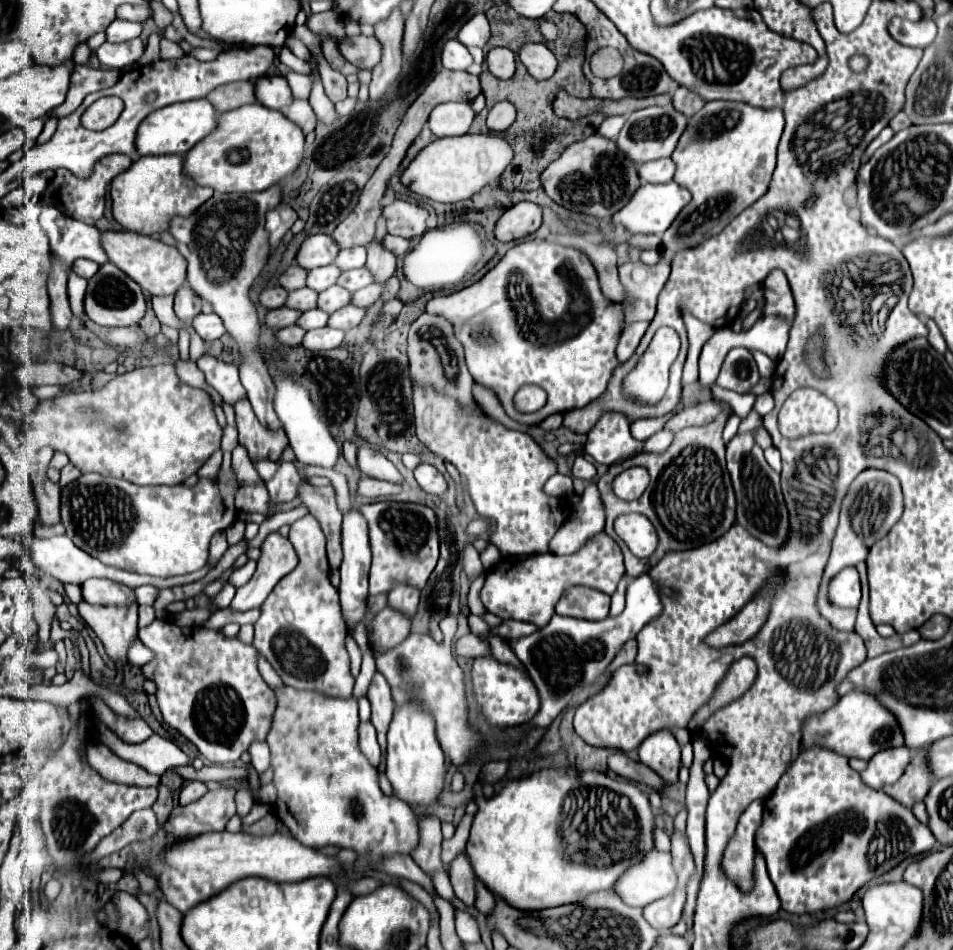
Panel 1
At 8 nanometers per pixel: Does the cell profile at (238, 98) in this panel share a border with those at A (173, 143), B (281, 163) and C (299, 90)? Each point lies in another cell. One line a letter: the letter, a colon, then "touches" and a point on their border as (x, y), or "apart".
A: touches (212, 105)
B: touches (237, 107)
C: apart

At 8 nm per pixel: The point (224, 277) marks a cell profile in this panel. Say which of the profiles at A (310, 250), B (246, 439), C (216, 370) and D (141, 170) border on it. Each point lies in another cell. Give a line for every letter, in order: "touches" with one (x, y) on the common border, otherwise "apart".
A: apart
B: touches (257, 416)
C: touches (241, 382)
D: touches (188, 214)

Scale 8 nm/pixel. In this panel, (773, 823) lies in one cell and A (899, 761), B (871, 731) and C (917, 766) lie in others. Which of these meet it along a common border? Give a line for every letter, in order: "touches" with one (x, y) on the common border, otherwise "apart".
A: touches (867, 785)
B: touches (828, 748)
C: touches (895, 799)

